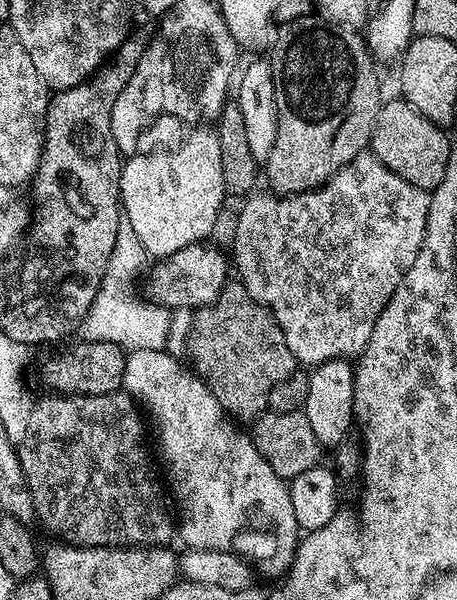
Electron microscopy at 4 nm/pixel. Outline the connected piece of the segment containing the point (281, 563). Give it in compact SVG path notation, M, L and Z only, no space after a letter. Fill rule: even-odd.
M140 349L127 354L126 368L124 369L124 377L122 378L122 387L125 394L133 397L143 408L144 406L150 410L152 418L158 422L158 439L162 442L162 459L166 462L166 475L170 478L170 487L168 483L168 491L178 502L178 515L176 511L176 523L180 528L180 539L186 542L187 548L195 547L196 549L216 549L217 551L227 551L233 555L239 555L241 559L245 559L251 565L259 563L262 571L268 578L274 579L270 581L278 581L285 576L292 564L294 564L294 556L298 553L298 544L300 542L300 528L296 521L296 513L292 513L292 501L290 500L290 488L287 480L282 479L274 472L272 465L268 465L268 461L264 461L264 457L256 449L253 438L249 434L246 435L242 431L237 431L233 427L235 424L228 418L226 411L220 405L220 401L216 401L216 397L208 389L208 385L197 375L181 358L170 354L166 349L157 351L156 349Z

